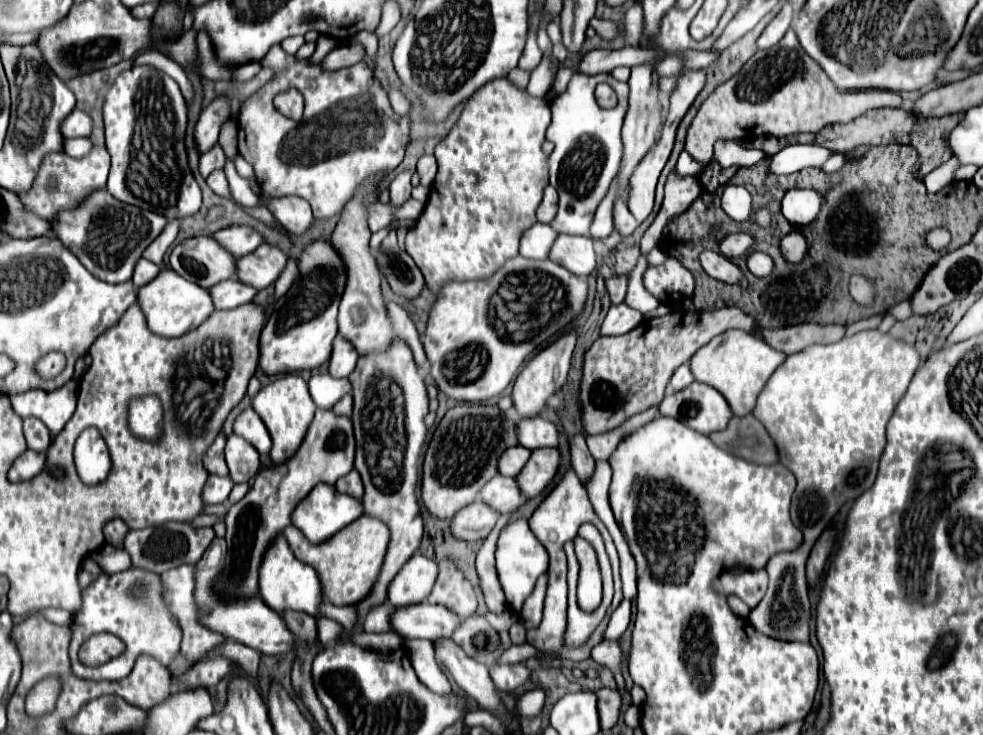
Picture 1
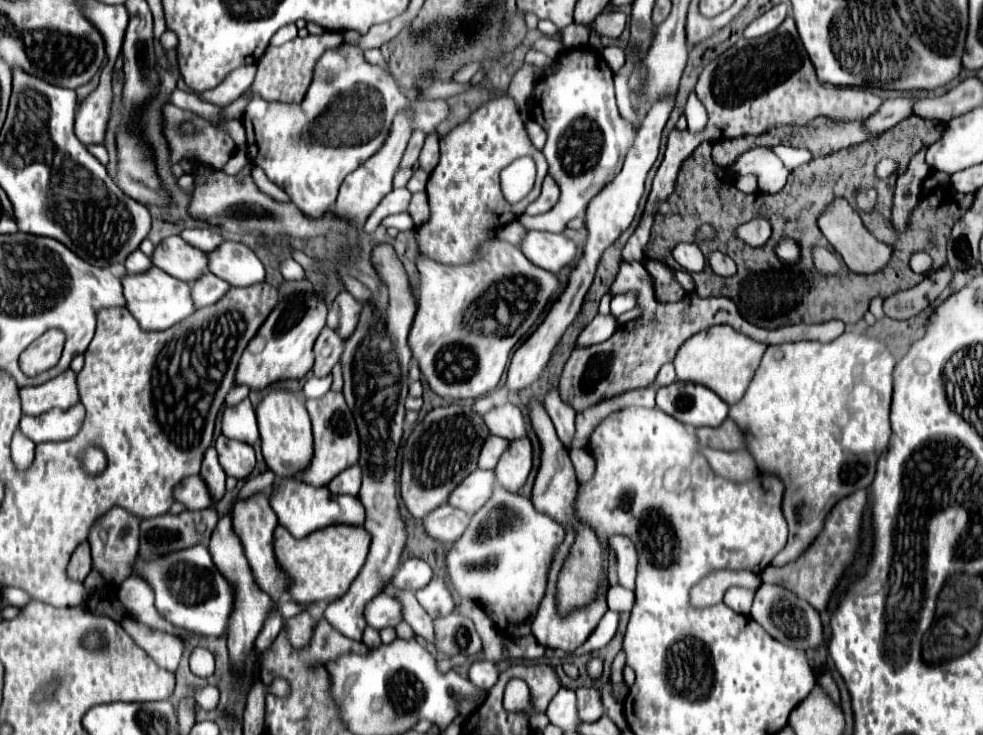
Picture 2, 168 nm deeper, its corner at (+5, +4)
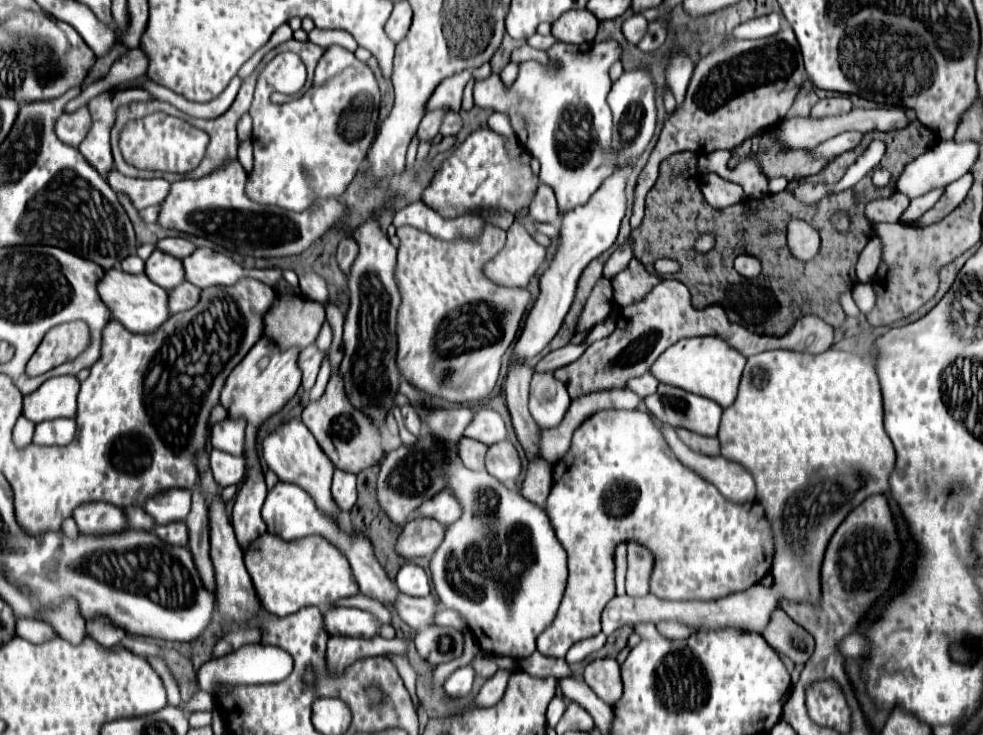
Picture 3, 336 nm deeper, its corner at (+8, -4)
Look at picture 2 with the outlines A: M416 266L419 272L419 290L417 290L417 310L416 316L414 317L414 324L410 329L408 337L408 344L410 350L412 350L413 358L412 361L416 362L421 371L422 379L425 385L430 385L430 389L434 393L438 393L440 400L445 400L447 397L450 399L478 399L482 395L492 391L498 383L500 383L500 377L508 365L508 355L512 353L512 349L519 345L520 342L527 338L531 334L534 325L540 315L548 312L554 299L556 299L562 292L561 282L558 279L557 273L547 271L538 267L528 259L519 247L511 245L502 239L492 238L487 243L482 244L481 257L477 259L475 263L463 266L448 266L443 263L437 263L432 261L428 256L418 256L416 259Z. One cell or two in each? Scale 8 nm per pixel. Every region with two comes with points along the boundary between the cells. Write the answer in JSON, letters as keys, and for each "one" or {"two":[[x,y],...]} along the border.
{"A":"one"}

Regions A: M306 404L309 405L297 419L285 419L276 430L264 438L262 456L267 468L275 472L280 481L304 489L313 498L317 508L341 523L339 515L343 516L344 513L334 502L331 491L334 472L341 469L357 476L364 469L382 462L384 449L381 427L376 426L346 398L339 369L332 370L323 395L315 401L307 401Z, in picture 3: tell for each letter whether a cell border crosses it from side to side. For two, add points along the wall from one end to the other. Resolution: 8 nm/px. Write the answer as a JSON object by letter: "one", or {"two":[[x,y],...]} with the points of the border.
{"A":{"two":[[300,416],[302,422],[311,431],[318,445],[336,468]]}}

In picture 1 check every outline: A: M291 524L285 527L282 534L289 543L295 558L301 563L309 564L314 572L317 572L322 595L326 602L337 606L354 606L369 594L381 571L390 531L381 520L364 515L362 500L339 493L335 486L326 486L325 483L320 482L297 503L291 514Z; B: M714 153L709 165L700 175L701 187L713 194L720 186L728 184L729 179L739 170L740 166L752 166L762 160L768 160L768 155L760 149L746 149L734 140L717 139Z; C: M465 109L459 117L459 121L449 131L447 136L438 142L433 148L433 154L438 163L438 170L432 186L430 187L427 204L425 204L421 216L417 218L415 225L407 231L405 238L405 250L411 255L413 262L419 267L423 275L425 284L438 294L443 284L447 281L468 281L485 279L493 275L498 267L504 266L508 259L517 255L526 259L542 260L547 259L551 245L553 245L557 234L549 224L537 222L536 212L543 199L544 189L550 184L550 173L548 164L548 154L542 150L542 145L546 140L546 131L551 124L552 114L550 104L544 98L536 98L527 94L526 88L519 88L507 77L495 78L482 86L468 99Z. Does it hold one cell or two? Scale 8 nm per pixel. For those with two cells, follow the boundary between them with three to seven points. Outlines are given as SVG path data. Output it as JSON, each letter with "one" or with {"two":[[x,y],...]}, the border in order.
{"A":{"two":[[363,515],[317,543],[308,540],[292,523]]},"B":{"two":[[712,160],[724,167],[732,164],[739,166]]},"C":{"two":[[536,222],[520,234],[517,248],[519,254]]}}

